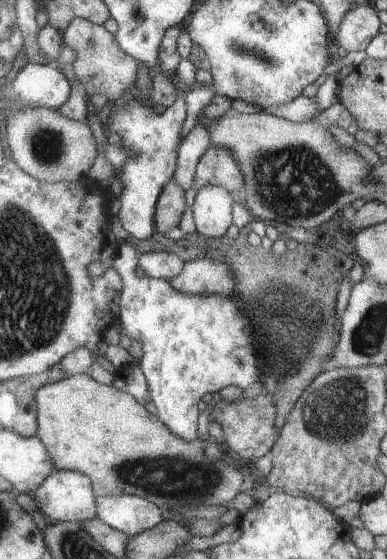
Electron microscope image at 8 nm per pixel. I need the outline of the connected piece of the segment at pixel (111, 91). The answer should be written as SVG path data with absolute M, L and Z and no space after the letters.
M76 18L61 32L63 45L76 52L73 63L76 77L85 85L88 95L102 94L110 105L135 87L139 61L126 53L119 45L114 34L103 25L98 25L88 18Z

